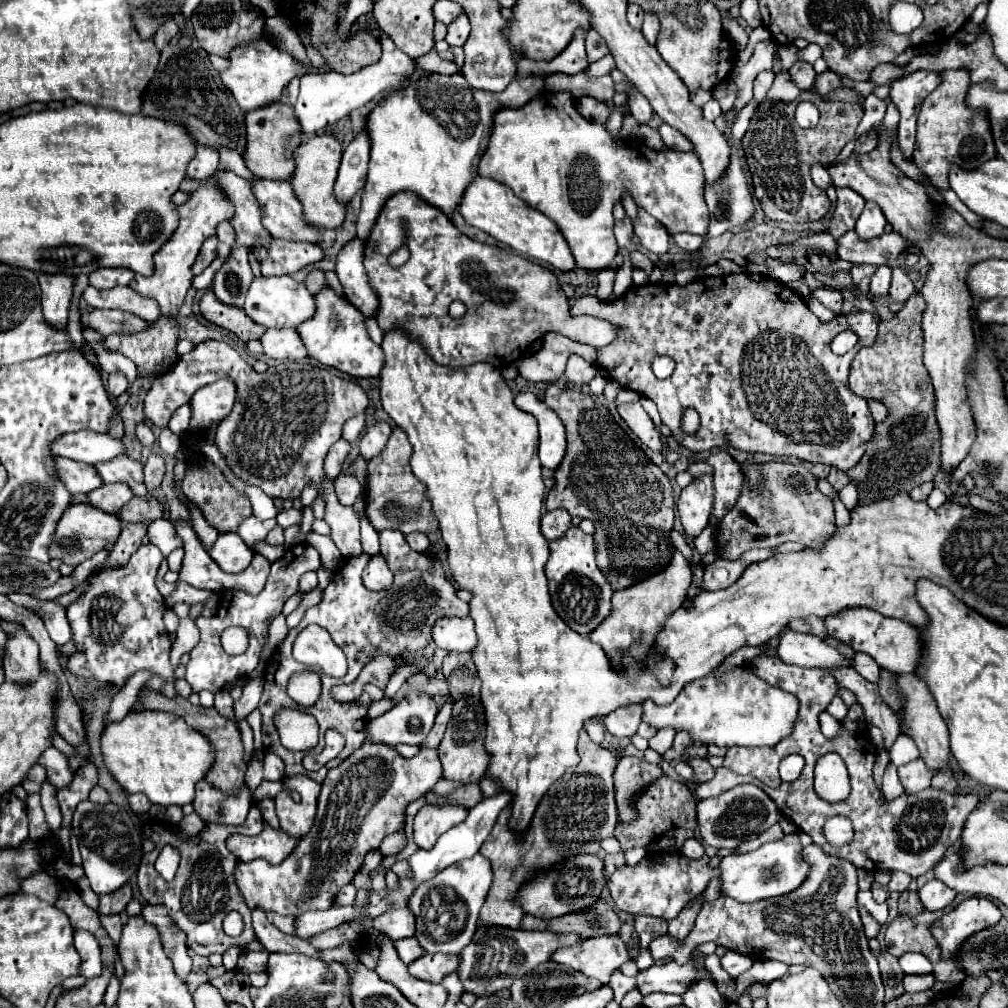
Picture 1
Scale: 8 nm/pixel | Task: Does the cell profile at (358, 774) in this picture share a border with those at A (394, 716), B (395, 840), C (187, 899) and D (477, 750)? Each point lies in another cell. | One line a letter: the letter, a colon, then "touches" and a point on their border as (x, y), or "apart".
A: touches (380, 742)
B: touches (388, 835)
C: touches (238, 888)
D: touches (440, 762)

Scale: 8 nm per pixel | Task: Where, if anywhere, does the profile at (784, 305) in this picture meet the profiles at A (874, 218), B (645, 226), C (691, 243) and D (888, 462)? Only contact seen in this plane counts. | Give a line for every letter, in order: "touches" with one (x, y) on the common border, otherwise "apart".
A: apart
B: apart
C: apart
D: touches (852, 360)

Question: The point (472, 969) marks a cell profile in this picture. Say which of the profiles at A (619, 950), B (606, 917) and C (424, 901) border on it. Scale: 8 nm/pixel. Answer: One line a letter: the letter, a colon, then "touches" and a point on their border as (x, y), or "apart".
A: touches (566, 946)
B: touches (552, 931)
C: touches (470, 941)

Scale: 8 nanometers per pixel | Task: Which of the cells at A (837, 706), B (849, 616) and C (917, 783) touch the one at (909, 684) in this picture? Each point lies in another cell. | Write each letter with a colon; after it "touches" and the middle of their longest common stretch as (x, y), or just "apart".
A: apart
B: touches (905, 673)
C: touches (926, 764)

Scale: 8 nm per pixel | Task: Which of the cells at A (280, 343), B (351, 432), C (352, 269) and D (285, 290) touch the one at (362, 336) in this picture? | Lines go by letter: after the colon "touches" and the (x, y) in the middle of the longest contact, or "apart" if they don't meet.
A: touches (303, 341)
B: apart
C: touches (355, 307)
D: touches (312, 315)

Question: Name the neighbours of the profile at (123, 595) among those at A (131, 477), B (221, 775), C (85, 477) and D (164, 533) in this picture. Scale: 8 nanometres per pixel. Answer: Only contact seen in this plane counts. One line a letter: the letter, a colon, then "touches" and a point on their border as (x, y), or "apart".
A: apart
B: touches (166, 696)
C: apart
D: touches (157, 547)

